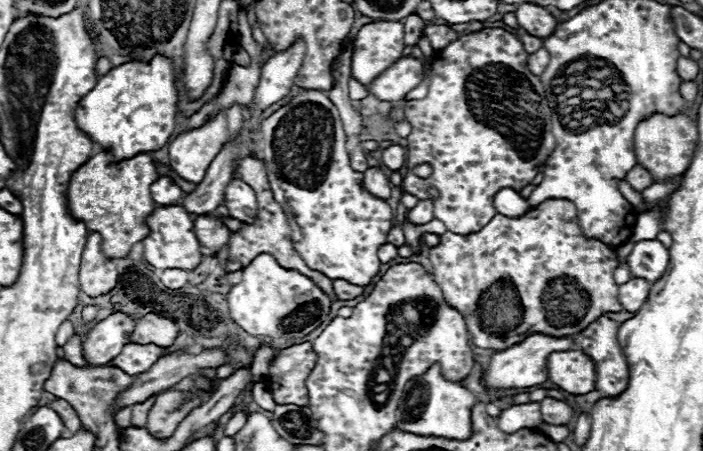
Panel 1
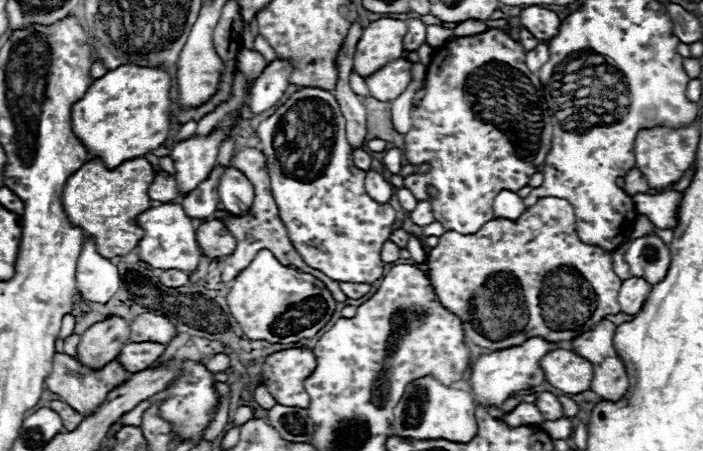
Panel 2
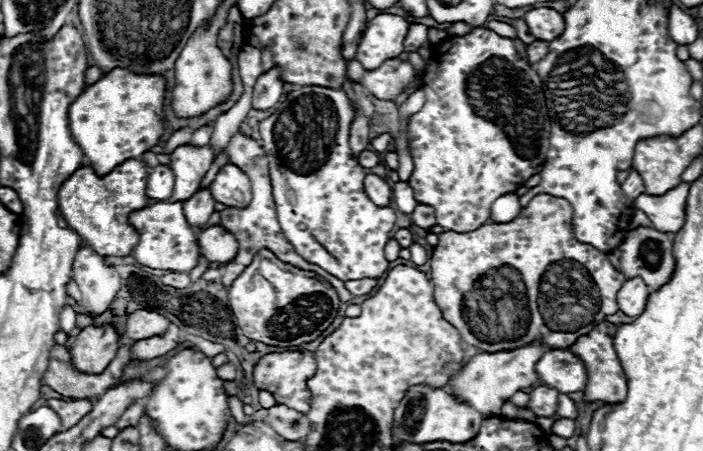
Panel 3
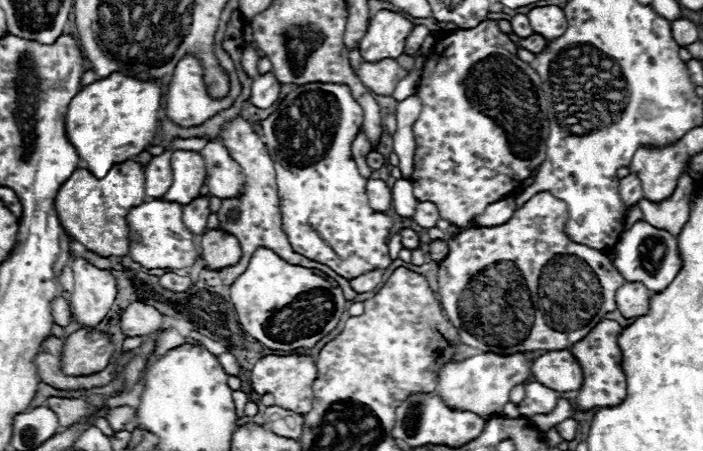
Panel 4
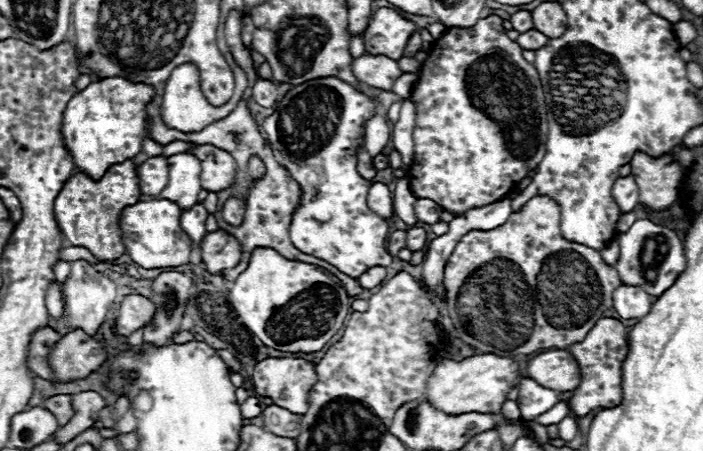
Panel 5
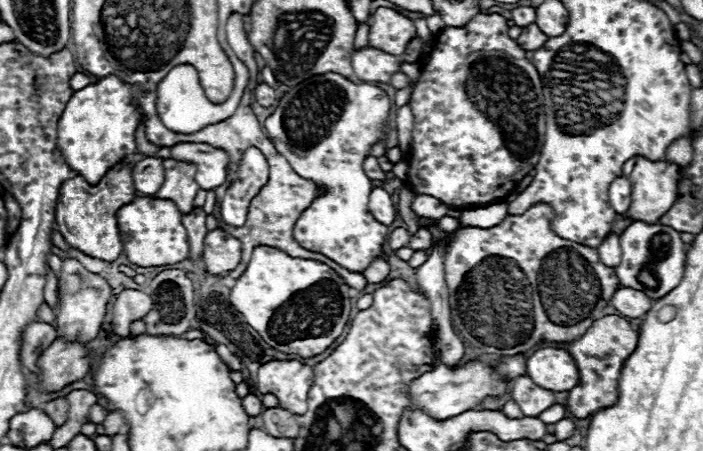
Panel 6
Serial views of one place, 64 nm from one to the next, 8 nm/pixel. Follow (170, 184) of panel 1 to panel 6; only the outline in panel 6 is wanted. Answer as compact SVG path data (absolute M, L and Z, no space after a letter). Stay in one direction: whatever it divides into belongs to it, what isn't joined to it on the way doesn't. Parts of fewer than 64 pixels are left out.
M144 158L142 162L138 162L132 170L134 174L134 186L140 194L144 196L152 196L160 190L162 182L164 182L164 166L162 166L162 158Z

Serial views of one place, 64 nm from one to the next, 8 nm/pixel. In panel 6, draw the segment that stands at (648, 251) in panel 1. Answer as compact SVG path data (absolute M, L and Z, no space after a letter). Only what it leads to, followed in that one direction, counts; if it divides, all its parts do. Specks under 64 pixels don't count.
M636 220L620 234L620 250L622 250L622 260L616 266L620 284L642 290L646 296L654 300L662 298L672 288L676 288L686 268L684 242L680 240L680 232L676 232L670 226L646 224Z

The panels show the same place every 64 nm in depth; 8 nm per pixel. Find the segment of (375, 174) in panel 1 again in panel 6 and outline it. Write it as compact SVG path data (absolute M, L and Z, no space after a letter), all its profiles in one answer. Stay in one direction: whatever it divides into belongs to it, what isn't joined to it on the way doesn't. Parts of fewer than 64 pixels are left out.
M380 186L372 188L368 206L370 206L370 212L374 214L376 220L380 220L382 224L392 224L392 220L396 216L396 208L394 208L392 196L384 188L380 188Z

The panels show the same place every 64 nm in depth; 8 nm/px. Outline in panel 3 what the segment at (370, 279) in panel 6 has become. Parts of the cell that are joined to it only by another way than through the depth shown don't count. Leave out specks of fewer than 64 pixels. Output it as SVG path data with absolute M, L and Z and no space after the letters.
M348 280L344 286L352 296L364 296L368 292L372 292L372 288L376 286L378 280Z

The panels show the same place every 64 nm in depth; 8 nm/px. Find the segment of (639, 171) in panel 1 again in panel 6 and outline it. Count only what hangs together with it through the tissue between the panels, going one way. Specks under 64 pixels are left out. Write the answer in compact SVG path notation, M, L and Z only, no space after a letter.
M624 176L616 178L612 184L610 184L610 190L608 190L608 200L612 204L612 208L618 212L618 214L626 214L630 204L632 204L632 182Z

